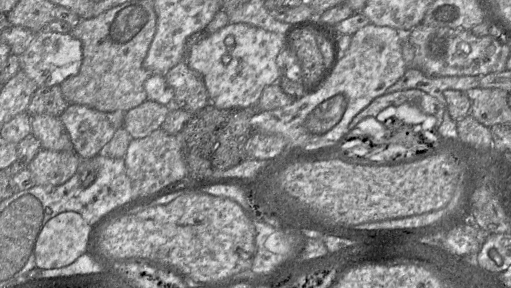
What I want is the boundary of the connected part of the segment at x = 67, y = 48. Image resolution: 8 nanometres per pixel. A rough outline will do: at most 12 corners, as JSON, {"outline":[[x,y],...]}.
{"outline":[[44,29],[20,57],[37,87],[79,73],[82,44]]}

